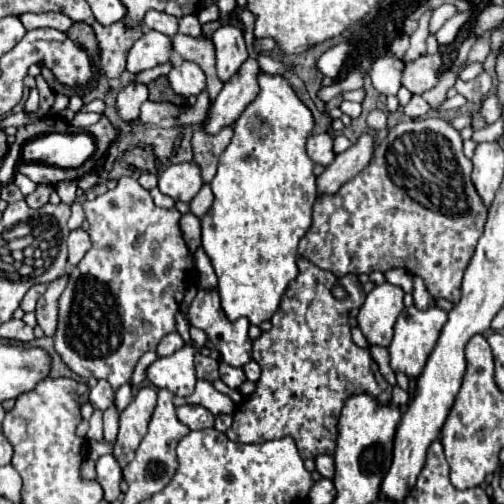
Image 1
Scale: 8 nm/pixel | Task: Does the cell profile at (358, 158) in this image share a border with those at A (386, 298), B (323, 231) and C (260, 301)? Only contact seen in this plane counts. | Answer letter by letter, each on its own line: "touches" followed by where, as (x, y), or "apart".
A: apart
B: touches (352, 177)
C: touches (316, 186)

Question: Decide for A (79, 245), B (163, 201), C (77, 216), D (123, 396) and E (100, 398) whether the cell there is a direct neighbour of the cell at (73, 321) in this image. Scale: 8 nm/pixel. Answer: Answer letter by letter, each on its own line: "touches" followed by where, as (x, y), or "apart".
A: touches (85, 252)
B: touches (158, 205)
C: touches (83, 209)
D: touches (122, 385)
E: touches (108, 382)

